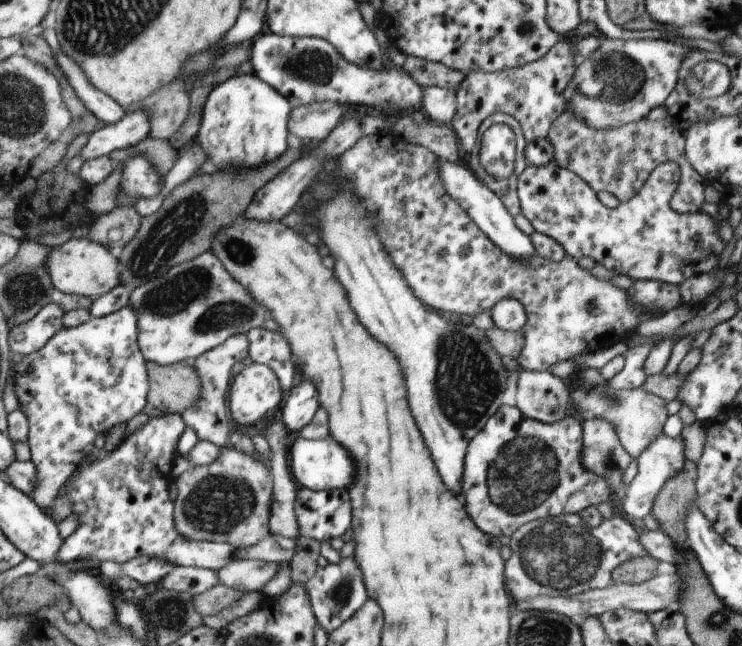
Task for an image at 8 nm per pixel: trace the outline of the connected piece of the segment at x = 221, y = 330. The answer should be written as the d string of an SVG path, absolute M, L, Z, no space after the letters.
M210 250L173 267L158 279L145 281L129 294L129 305L138 318L138 343L143 356L146 361L163 366L196 360L237 333L247 334L261 328L270 318L270 312L252 299L248 289L232 278Z

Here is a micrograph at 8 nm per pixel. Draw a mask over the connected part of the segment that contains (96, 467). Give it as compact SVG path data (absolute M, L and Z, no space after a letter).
M166 413L160 418L149 418L142 427L139 427L135 432L132 432L127 438L121 440L121 443L110 454L102 456L102 458L96 458L92 460L92 454L86 455L77 467L77 470L70 476L69 481L65 484L65 496L71 503L71 513L77 515L77 528L74 533L66 538L61 546L58 554L58 560L60 562L70 563L73 565L87 566L95 568L102 563L108 561L115 561L118 563L126 563L130 560L147 557L150 559L159 559L160 561L168 562L174 567L199 567L204 569L211 569L212 571L218 571L222 569L229 561L234 559L232 557L233 552L237 549L227 543L214 543L211 541L192 541L188 537L184 537L182 533L177 531L174 502L169 494L170 487L170 472L172 471L172 460L174 460L174 452L176 452L176 446L179 446L181 437L184 436L184 432L187 430L188 424L183 420L183 417L178 413Z

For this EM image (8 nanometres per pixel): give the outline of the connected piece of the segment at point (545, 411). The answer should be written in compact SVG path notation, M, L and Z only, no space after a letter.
M523 371L518 377L516 407L522 415L553 424L571 414L565 380L547 371Z

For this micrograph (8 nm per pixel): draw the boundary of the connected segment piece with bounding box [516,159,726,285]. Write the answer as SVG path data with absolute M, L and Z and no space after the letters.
M554 159L545 166L529 165L517 173L516 180L521 213L532 223L536 232L550 236L561 247L563 255L576 260L591 257L597 264L634 281L660 281L679 285L690 277L708 274L718 265L726 245L718 237L717 224L712 217L701 212L678 213L671 208L670 201L679 183L678 165L673 162L660 164L630 201L622 202L614 209L606 208L584 180L574 172L561 168Z

